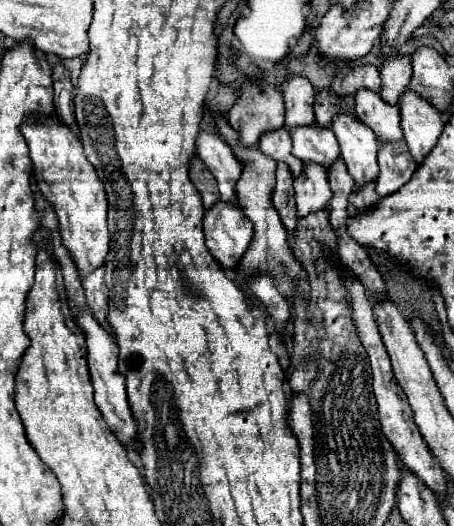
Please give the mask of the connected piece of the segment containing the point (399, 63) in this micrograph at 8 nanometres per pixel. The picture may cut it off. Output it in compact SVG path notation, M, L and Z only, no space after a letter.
M407 55L389 57L381 67L381 99L389 105L397 105L399 97L411 83L411 59Z

